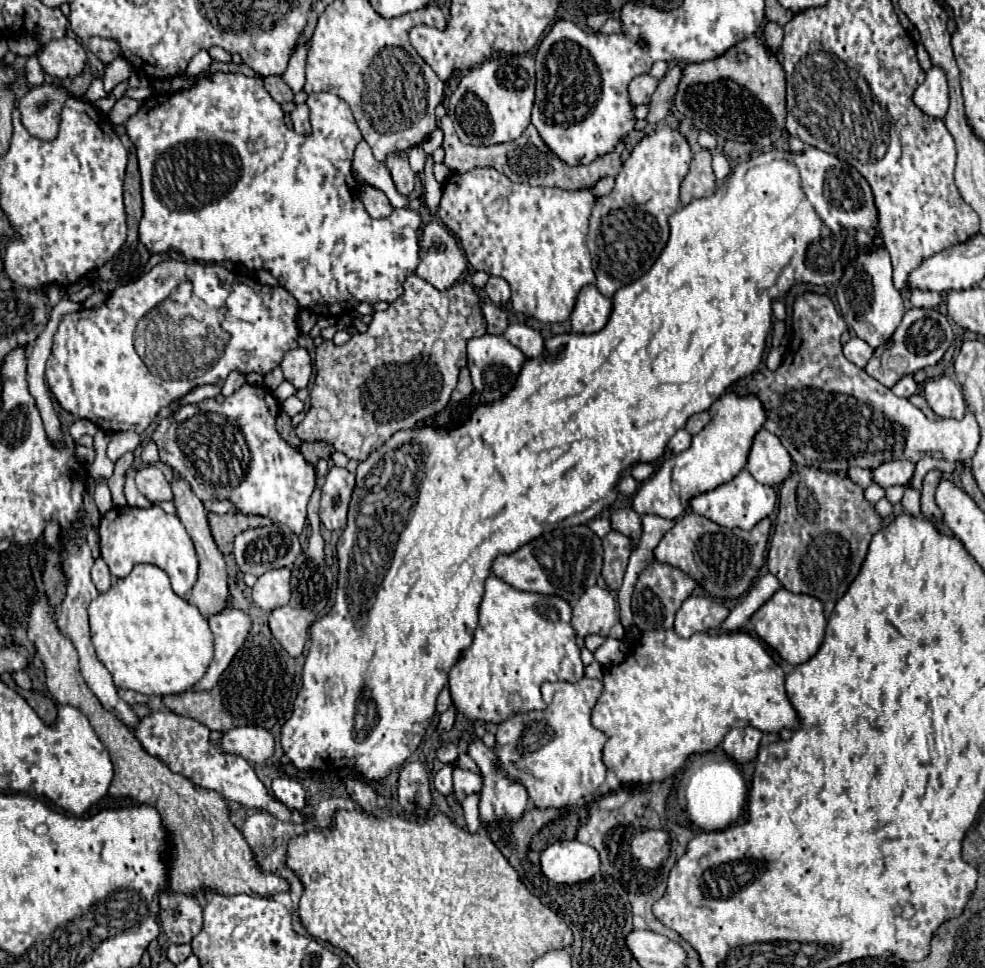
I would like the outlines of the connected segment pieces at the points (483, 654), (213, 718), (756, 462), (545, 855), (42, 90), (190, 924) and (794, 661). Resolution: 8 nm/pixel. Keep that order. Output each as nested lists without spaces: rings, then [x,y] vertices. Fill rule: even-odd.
[[[490,575],[480,603],[480,621],[474,643],[450,671],[450,695],[460,715],[470,721],[502,723],[524,711],[544,709],[540,693],[544,681],[580,681],[584,665],[570,625],[572,607],[556,595],[516,591]]]
[[[186,691],[166,697],[166,707],[178,715],[204,721],[210,731],[228,731],[234,727],[232,715],[222,705],[220,691]]]
[[[762,429],[754,439],[746,469],[756,481],[778,485],[792,473],[792,457],[776,435]]]
[[[558,841],[546,847],[540,855],[542,873],[554,883],[574,885],[588,881],[600,869],[598,851],[580,841]]]
[[[42,83],[30,89],[18,105],[28,133],[38,139],[56,139],[64,99],[70,99],[70,91],[56,83]]]
[[[160,893],[160,925],[170,943],[190,943],[202,929],[202,907],[192,895]]]
[[[780,589],[752,615],[752,625],[756,635],[770,647],[774,647],[782,659],[786,659],[790,665],[800,665],[820,649],[826,629],[826,617],[820,599],[812,595],[794,595],[786,589]]]

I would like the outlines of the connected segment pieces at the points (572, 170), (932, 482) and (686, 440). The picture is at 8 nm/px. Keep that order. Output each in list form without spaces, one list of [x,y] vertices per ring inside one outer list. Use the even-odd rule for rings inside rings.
[[[442,117],[440,127],[444,131],[444,151],[446,151],[446,159],[444,165],[450,171],[470,171],[474,167],[492,167],[500,173],[504,173],[510,181],[514,183],[528,183],[528,185],[540,185],[540,187],[558,187],[558,189],[566,189],[566,191],[578,191],[578,189],[590,189],[594,187],[602,177],[616,177],[620,173],[620,155],[624,151],[624,139],[618,141],[618,145],[614,147],[612,153],[600,157],[598,161],[590,163],[590,165],[566,165],[564,161],[560,161],[550,149],[548,145],[540,139],[538,131],[534,125],[530,125],[518,139],[508,141],[508,143],[500,143],[500,145],[490,145],[490,147],[472,147],[472,145],[464,145],[452,127],[450,117]]]
[[[930,471],[924,479],[924,485],[922,485],[922,515],[932,519],[932,521],[942,519],[942,513],[936,507],[936,501],[934,501],[934,491],[936,491],[936,485],[938,485],[940,477],[942,477],[940,471]]]
[[[680,429],[676,431],[676,435],[670,439],[668,447],[674,451],[674,453],[680,453],[684,449],[688,449],[692,445],[692,435],[686,431],[686,429]]]

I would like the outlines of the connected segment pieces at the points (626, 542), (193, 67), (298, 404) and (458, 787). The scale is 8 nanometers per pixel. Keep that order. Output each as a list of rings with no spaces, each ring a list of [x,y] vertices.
[[[610,531],[604,537],[604,569],[602,569],[602,577],[604,577],[606,585],[608,585],[608,589],[616,589],[616,591],[620,589],[630,553],[632,553],[630,539],[626,535],[620,535],[620,531]]]
[[[200,51],[200,53],[188,63],[188,67],[186,67],[186,75],[194,77],[194,75],[202,73],[204,69],[210,67],[210,61],[212,61],[212,57],[208,55],[208,51]]]
[[[288,397],[288,399],[282,403],[282,409],[284,409],[290,417],[294,417],[296,413],[300,413],[300,411],[304,409],[304,403],[302,403],[298,397]]]
[[[454,767],[452,775],[454,775],[454,795],[458,801],[464,801],[464,797],[470,793],[482,791],[482,775],[476,775],[458,767]]]

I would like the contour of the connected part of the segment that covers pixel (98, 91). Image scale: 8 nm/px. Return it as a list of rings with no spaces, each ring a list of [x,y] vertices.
[[[94,79],[92,85],[90,85],[90,89],[84,93],[84,99],[88,99],[88,103],[94,103],[94,101],[107,97],[107,95],[108,93],[102,87],[102,79]]]

